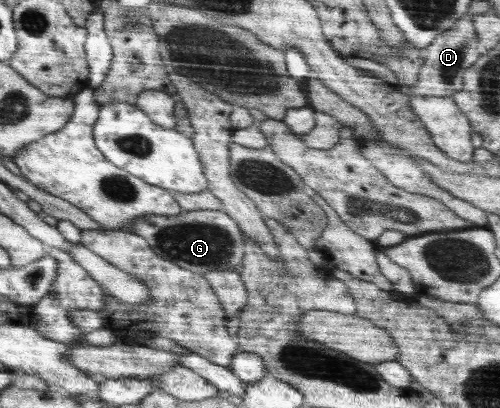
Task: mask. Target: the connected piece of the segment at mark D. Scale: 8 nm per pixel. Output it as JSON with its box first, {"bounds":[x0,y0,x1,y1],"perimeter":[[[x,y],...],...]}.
{"bounds":[408,16,482,97],"perimeter":[[[474,16],[460,18],[450,30],[439,34],[430,46],[421,49],[425,63],[421,66],[418,83],[408,86],[408,94],[416,96],[452,97],[463,88],[463,77],[482,55],[480,42],[473,27]]]}

